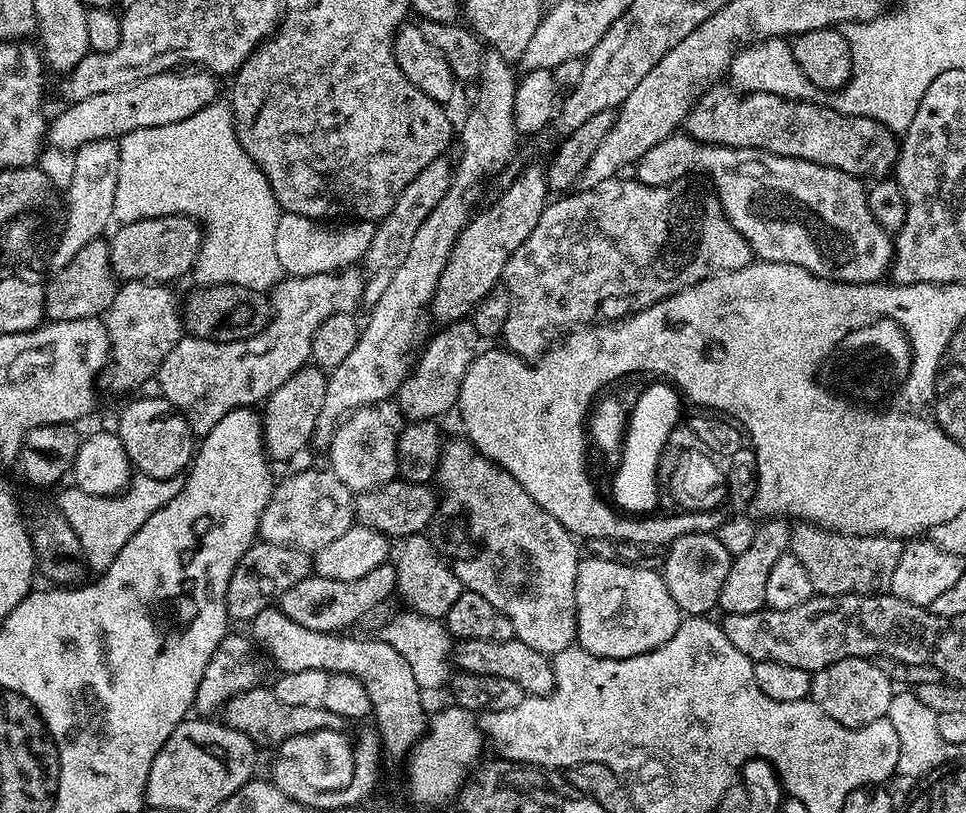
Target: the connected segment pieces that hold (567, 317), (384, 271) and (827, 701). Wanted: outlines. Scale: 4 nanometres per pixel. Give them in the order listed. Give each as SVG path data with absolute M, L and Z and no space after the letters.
M613 178L606 182L598 182L598 186L582 188L545 203L542 218L538 218L538 226L534 226L534 230L530 230L530 238L526 238L526 242L522 246L518 246L518 250L514 250L514 254L510 254L504 267L502 287L510 294L510 314L506 317L506 326L502 337L503 347L511 352L513 357L535 362L561 337L581 326L592 326L597 322L619 322L636 312L646 310L650 306L670 298L683 288L694 286L720 272L742 270L747 264L753 263L752 247L746 242L746 238L742 238L742 234L738 234L738 230L734 230L734 226L730 226L715 191L707 183L704 183L705 185L695 184L694 181L695 179L685 178L675 180L673 184L646 186L635 178Z
M441 158L430 162L430 166L426 166L426 170L422 170L422 174L418 174L418 178L414 178L414 182L410 182L410 186L406 186L406 190L402 190L402 194L394 202L390 214L386 214L384 219L375 225L368 251L362 257L363 263L366 262L370 267L376 268L372 273L367 273L364 281L363 303L365 305L374 305L378 302L378 298L382 298L382 290L386 290L386 286L390 286L390 278L394 274L394 270L398 270L398 266L402 266L402 262L410 250L410 242L414 242L414 234L418 234L418 226L422 226L422 222L426 222L426 218L432 213L434 206L438 206L438 202L442 202L442 198L448 193L448 188L452 185L454 168L449 161L448 164L446 161L447 159Z
M859 656L858 658L842 658L842 662L834 662L822 670L812 673L812 695L810 697L827 716L834 718L847 728L861 728L875 720L883 720L888 716L890 702L894 695L894 682L871 659Z

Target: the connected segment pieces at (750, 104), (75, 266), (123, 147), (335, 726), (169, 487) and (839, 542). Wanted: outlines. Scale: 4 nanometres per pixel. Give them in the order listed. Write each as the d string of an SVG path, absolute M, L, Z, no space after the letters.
M717 82L701 93L683 122L687 135L700 143L757 148L830 166L857 178L884 178L895 169L898 136L884 124L861 116L847 116L831 106L823 108L817 102L788 100L772 93L744 93L725 84Z
M101 238L82 246L70 263L62 266L62 270L51 273L49 283L43 285L45 292L44 315L49 321L81 320L82 318L100 318L108 311L110 302L114 302L114 294L118 287L116 275L110 266L110 250L108 240Z
M227 103L207 104L182 122L134 130L119 137L118 143L120 169L112 214L120 224L159 216L191 216L202 225L204 233L194 269L197 285L237 284L268 290L280 283L282 269L274 251L274 230L278 230L282 213L266 174L242 150Z
M268 686L246 690L230 698L230 702L226 702L222 709L222 720L229 728L246 734L246 738L250 738L261 749L269 748L269 750L279 748L282 742L295 736L305 736L318 730L344 732L346 728L345 717L334 714L324 707L286 706L286 702L281 702Z
M136 474L131 477L130 483L122 492L110 497L84 493L75 486L61 487L55 507L62 515L67 516L74 534L80 536L80 545L86 553L87 567L91 571L93 568L93 573L103 574L110 562L118 558L118 550L122 550L122 546L130 542L135 532L142 530L142 522L146 522L146 518L150 518L154 510L162 510L162 506L166 506L170 498L174 498L174 494L182 490L183 485L183 475L163 480Z
M796 522L791 525L792 533L788 551L810 574L813 593L821 596L862 594L879 596L892 587L894 570L902 559L905 541L899 536L841 536L829 532L816 524Z

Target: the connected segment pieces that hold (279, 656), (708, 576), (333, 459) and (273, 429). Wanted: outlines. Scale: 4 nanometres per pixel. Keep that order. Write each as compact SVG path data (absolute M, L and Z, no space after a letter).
M273 606L256 614L248 628L255 645L270 656L277 671L294 673L303 670L346 673L356 676L366 687L366 694L372 703L371 715L376 716L375 727L383 745L397 744L411 750L417 740L426 732L424 700L413 670L402 655L381 638L352 638L350 634L335 634L309 630L287 618L279 607Z
M710 532L682 534L682 538L667 545L662 575L670 590L670 598L674 598L681 613L708 616L711 608L715 609L719 605L722 582L726 582L726 574L730 574L733 559L715 534Z
M379 407L360 408L357 412L349 412L336 425L336 432L328 444L326 455L330 470L353 494L369 492L381 488L397 479L398 450L396 449L397 429L380 413Z
M319 366L299 368L292 377L262 404L262 423L264 426L264 451L273 461L292 460L304 447L312 444L314 426L322 410L322 401L326 399L325 369Z

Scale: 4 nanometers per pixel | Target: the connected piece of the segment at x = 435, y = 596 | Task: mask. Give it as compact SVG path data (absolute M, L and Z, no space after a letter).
M417 534L407 537L400 548L400 557L394 560L394 588L409 604L413 613L426 619L443 621L450 606L460 597L462 585L456 576L453 565L440 557L440 552L427 540L427 535Z

